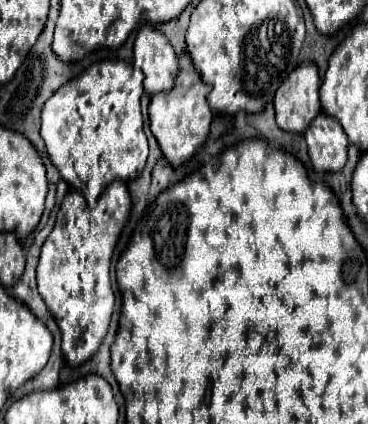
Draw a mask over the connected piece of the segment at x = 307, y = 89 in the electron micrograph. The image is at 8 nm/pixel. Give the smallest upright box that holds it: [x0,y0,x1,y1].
[274,61,320,133]

